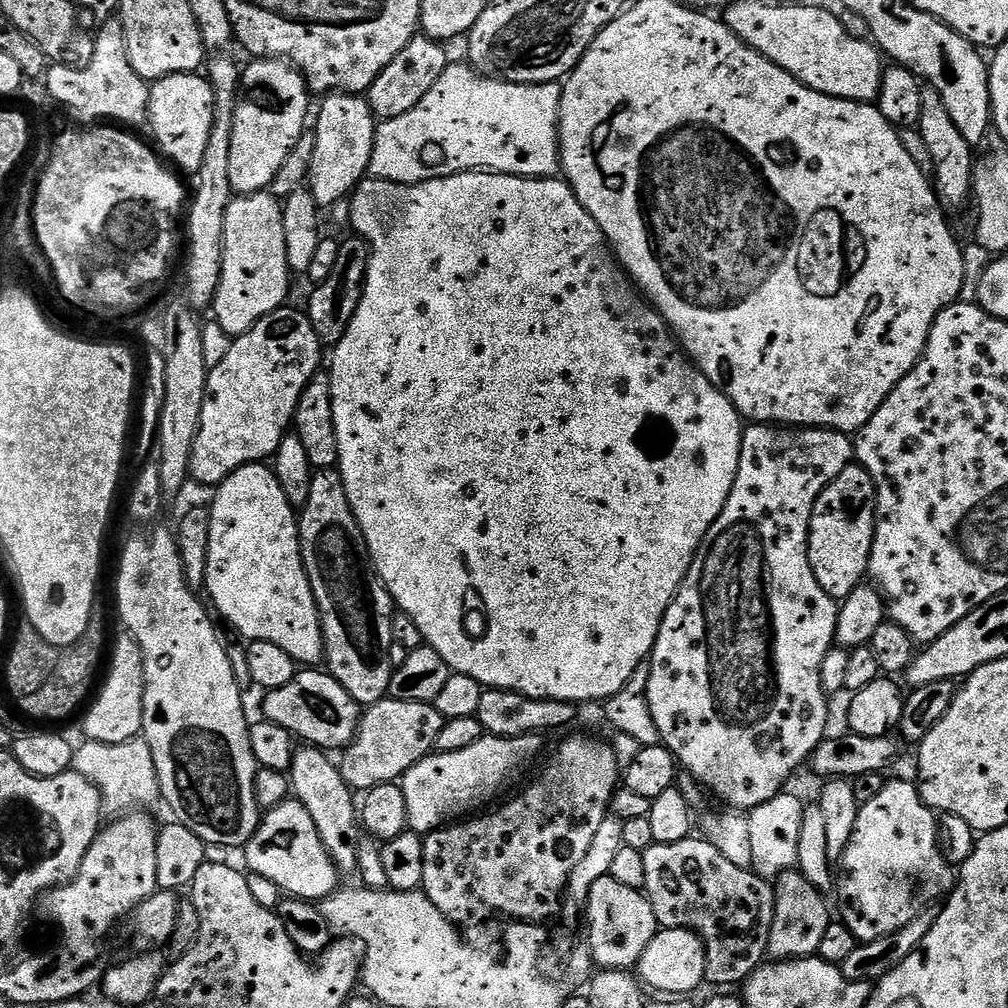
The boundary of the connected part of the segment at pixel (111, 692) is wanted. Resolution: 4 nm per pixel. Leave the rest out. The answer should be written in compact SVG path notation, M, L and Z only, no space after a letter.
M121 634L112 648L112 665L108 668L108 677L92 704L92 709L84 716L84 732L89 741L98 744L121 744L127 740L135 740L141 735L144 727L144 653L136 645L136 641L127 634Z

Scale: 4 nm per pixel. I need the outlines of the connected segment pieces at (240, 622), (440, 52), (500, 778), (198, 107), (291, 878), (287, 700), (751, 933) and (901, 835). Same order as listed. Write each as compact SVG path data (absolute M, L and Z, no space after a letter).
M257 462L247 464L233 472L221 482L215 489L216 497L208 508L210 518L210 546L208 547L208 561L206 562L206 593L212 599L211 607L220 611L220 616L236 632L241 632L245 636L245 641L251 642L261 640L262 642L274 642L274 646L279 646L281 650L286 650L292 659L304 666L316 666L324 658L324 635L320 629L320 612L316 609L316 599L312 593L312 587L308 581L308 575L304 569L304 559L300 553L300 526L298 523L297 509L286 498L282 486L278 486L278 478L272 473L271 467L267 463Z
M417 34L413 36L411 42L402 49L378 74L378 78L369 86L366 99L372 107L372 115L377 121L383 122L390 118L398 118L398 114L406 114L406 110L414 110L422 98L426 98L426 93L430 91L430 86L438 82L440 75L448 69L450 57L444 53L445 45L439 40L432 40L430 37Z
M485 734L481 736L478 742L474 742L460 750L454 750L453 752L433 751L431 754L425 755L423 760L419 760L402 777L408 828L421 834L434 832L445 822L451 821L453 818L463 817L465 814L476 810L471 810L471 808L476 808L479 804L494 799L503 790L504 783L523 764L528 764L535 758L536 751L540 748L540 740L541 737L536 734L531 736L490 736Z
M183 72L157 80L151 85L147 123L152 124L152 132L160 143L159 151L165 157L168 155L181 173L195 174L198 166L202 166L202 154L206 154L206 142L212 129L213 112L214 94L203 75Z
M296 799L283 800L278 806L267 809L256 833L243 845L242 853L248 859L248 872L262 874L262 878L270 878L280 888L281 893L297 900L319 902L337 891L336 863L330 858L326 846L322 846L322 838L318 838L318 826L314 826L314 818L306 814L306 806Z
M300 670L286 686L273 688L264 700L263 719L287 730L297 741L313 748L343 750L356 737L361 705L327 671Z
M689 838L669 844L654 843L646 849L643 893L648 897L660 928L688 928L700 937L706 950L704 979L712 984L743 985L744 981L765 963L768 956L768 939L774 918L773 885L755 871L734 866L722 858L706 838Z
M889 779L878 798L870 798L870 802L860 806L860 813L854 822L854 834L850 834L834 876L839 919L856 935L857 941L867 942L894 935L932 906L928 904L936 899L939 901L953 887L953 869L944 861L938 846L937 819L937 813L924 804L919 787L908 780Z

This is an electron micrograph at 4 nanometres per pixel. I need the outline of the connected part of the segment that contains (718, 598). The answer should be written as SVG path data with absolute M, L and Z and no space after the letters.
M752 422L745 427L742 438L742 450L738 462L738 474L734 478L734 486L730 490L730 498L718 514L718 518L710 526L696 557L692 560L686 578L680 583L672 605L660 623L658 638L652 647L652 655L648 669L648 705L654 718L654 726L658 726L660 743L672 752L677 765L696 781L697 785L709 788L720 800L725 800L732 810L751 810L770 802L770 798L781 795L785 791L784 783L792 776L792 771L800 763L807 761L826 738L824 732L828 728L828 700L820 681L822 658L832 647L836 638L836 618L838 615L837 601L833 600L822 586L818 586L818 578L814 578L814 570L810 570L808 561L808 527L812 517L812 507L822 490L842 470L846 470L854 460L854 444L849 433L835 432L832 428L805 428L803 426L773 426Z

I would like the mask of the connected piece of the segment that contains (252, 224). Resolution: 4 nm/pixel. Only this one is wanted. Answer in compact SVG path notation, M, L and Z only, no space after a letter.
M268 190L251 192L248 196L237 195L228 203L222 243L224 249L220 259L220 281L214 301L214 318L228 336L235 338L250 331L266 314L285 307L290 269L286 258L286 230L282 230L281 201Z

